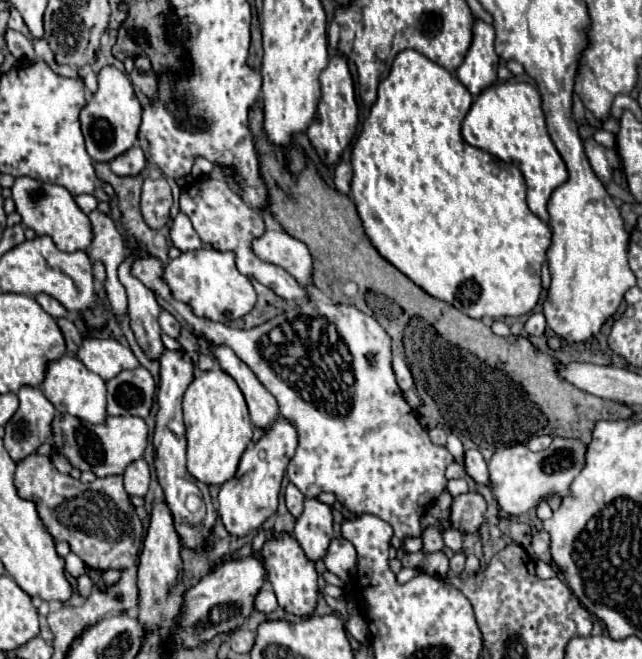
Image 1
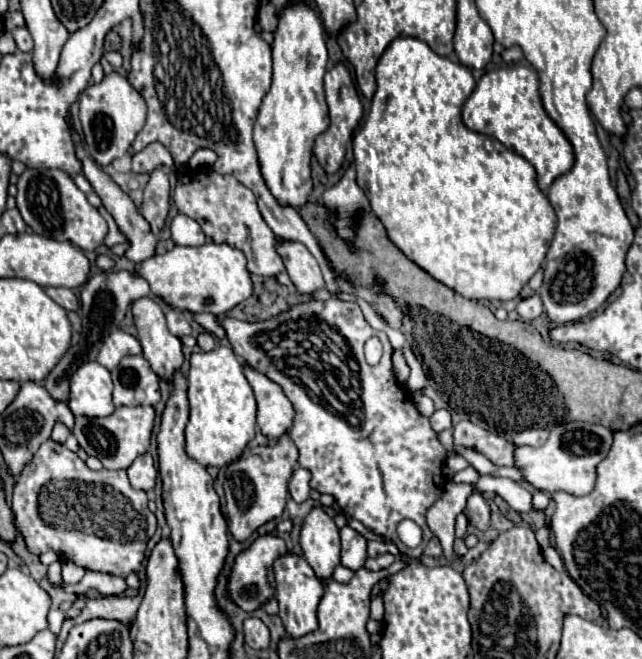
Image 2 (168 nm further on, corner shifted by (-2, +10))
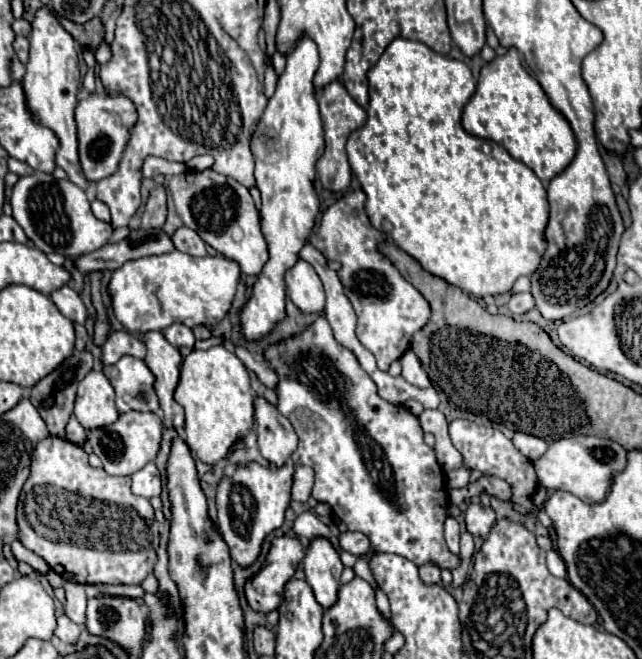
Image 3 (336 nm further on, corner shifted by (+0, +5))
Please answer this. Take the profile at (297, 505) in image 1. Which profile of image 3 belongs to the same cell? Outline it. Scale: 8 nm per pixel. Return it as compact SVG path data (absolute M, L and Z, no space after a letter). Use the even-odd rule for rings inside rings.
M297 467L293 475L293 501L305 503L311 497L313 489L313 471L311 467Z

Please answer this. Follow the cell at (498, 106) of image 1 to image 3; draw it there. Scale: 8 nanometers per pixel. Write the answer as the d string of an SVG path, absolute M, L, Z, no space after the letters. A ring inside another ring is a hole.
M515 47L489 61L477 79L477 91L463 109L463 127L467 133L501 143L513 159L523 161L547 185L573 160L577 140L569 121L551 105L547 93L523 65Z

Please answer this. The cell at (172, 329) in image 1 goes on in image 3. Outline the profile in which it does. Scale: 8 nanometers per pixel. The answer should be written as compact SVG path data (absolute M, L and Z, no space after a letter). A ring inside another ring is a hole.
M173 323L171 327L167 327L163 331L165 339L173 345L173 347L187 347L187 349L193 349L193 343L195 343L195 337L193 337L193 331L189 327L183 327L183 323Z

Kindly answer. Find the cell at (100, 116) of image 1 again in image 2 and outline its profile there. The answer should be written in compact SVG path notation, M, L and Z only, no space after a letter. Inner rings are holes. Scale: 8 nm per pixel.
M119 72L105 74L105 78L99 84L87 86L79 96L79 118L83 126L85 144L93 160L99 166L107 166L115 158L127 154L137 132L145 124L145 114L147 114L145 100L141 98L141 94L137 94L131 82Z

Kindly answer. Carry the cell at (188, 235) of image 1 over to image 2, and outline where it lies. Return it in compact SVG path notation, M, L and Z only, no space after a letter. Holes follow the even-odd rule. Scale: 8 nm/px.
M181 212L171 220L171 238L179 246L201 246L207 240L201 226Z

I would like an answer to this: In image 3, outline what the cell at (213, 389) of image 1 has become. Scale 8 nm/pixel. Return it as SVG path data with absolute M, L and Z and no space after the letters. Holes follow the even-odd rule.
M223 345L205 351L193 349L183 359L175 401L185 409L187 443L203 463L223 461L229 455L229 447L253 429L253 393L245 365Z

